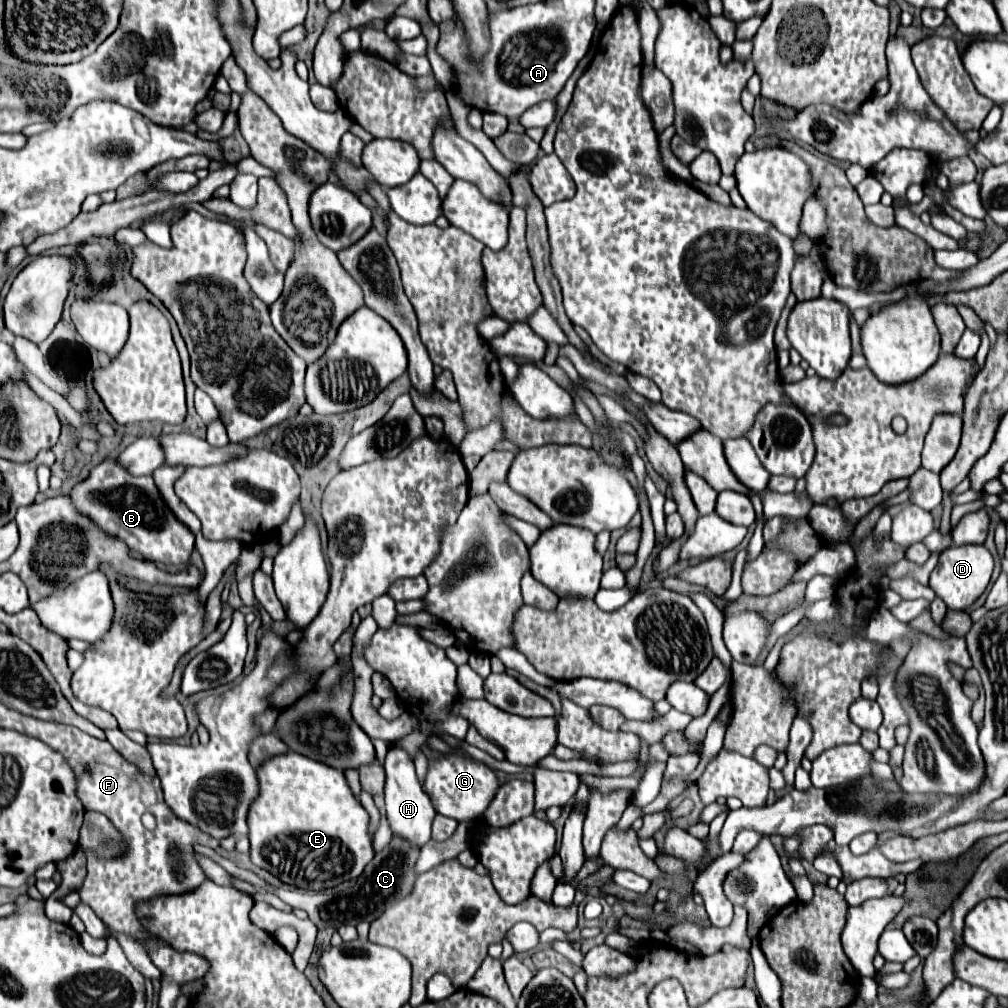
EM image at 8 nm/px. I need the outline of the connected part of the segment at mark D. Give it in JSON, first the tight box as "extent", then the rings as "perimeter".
{"extent":[930,545,994,611],"perimeter":[[[964,545],[964,547],[950,547],[946,549],[940,559],[936,569],[930,575],[930,587],[940,597],[948,609],[964,611],[968,609],[988,587],[990,577],[994,569],[994,557],[984,545]]]}

